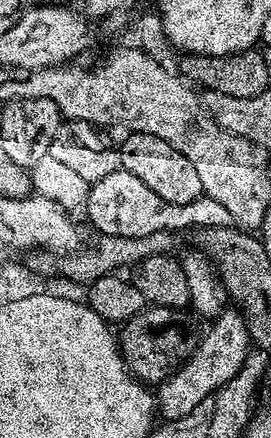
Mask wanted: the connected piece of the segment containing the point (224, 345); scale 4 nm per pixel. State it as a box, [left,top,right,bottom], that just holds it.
[154,310,250,420]

